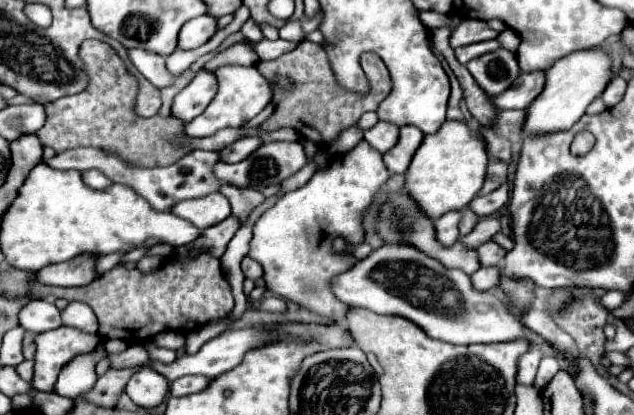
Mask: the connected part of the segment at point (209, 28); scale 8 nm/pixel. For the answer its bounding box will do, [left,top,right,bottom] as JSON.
[178,16,216,50]

